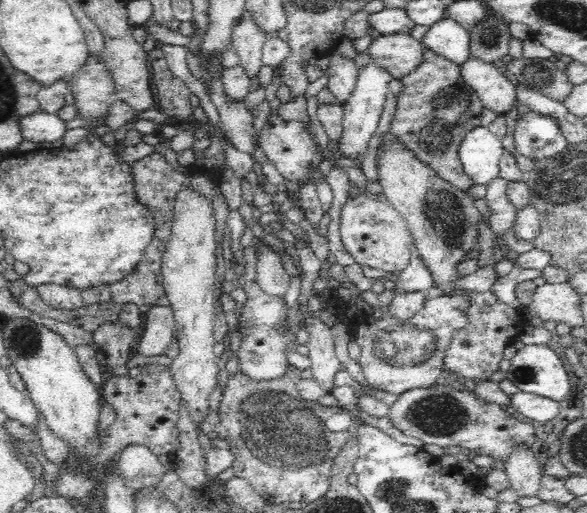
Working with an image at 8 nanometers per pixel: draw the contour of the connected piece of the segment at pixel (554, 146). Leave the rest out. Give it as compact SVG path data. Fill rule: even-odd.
M535 112L518 116L513 138L517 153L535 162L556 156L568 144L555 120Z

